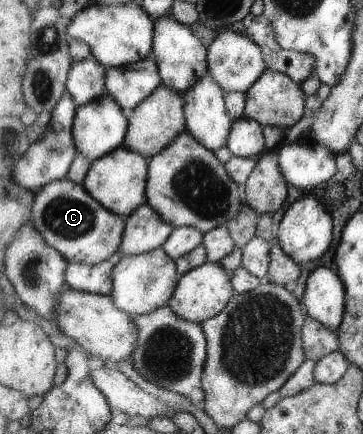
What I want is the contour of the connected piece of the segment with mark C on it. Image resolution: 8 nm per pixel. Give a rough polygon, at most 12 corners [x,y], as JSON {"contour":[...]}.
{"contour":[[68,178],[36,192],[32,224],[68,262],[118,254],[125,216]]}

